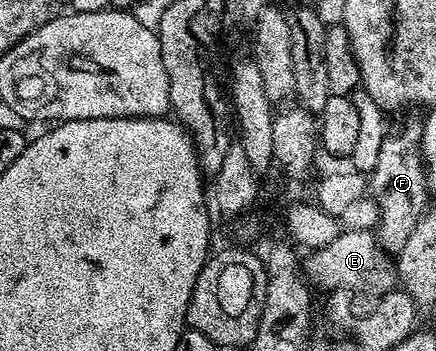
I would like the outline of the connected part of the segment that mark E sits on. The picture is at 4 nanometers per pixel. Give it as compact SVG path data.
M343 230L333 244L310 251L301 269L312 287L320 286L326 292L347 288L343 286L364 286L371 296L384 296L397 286L396 263L380 246L378 237L372 231Z

